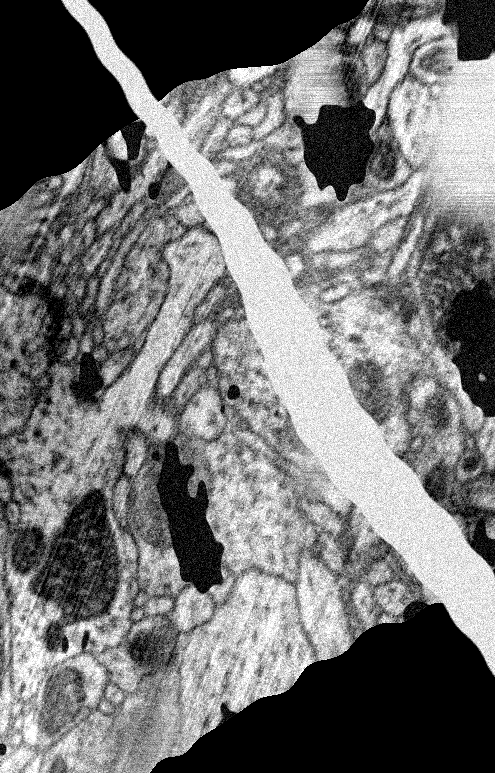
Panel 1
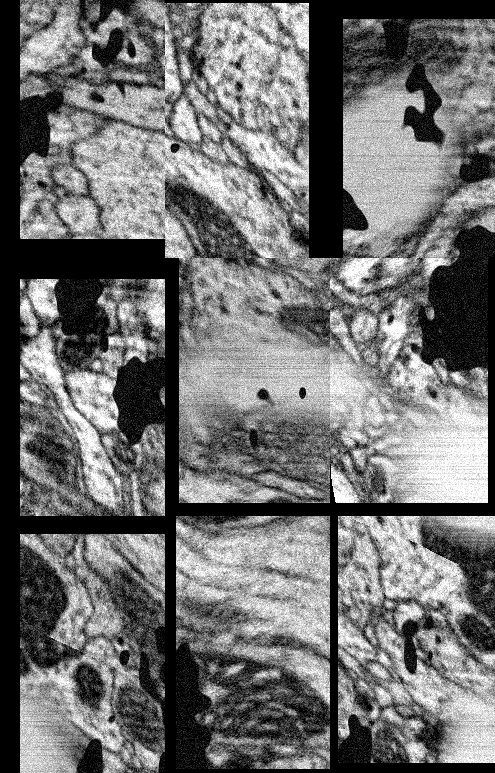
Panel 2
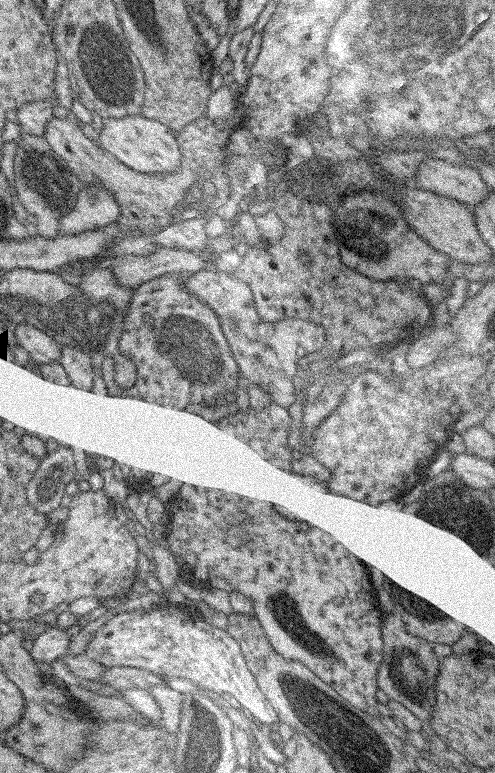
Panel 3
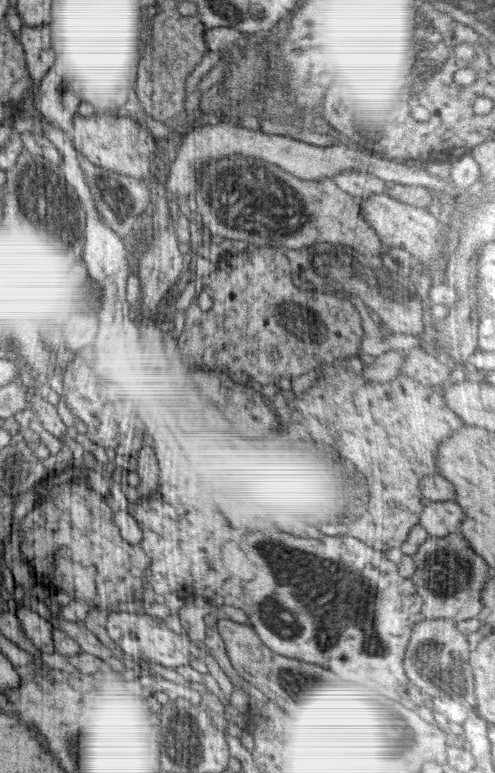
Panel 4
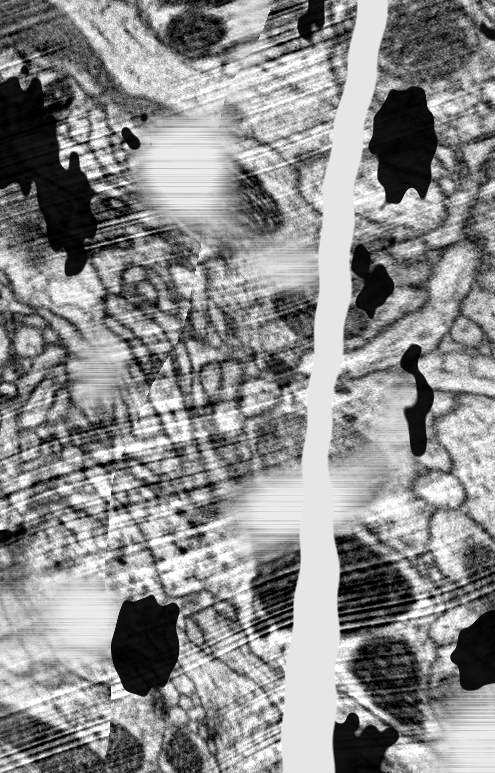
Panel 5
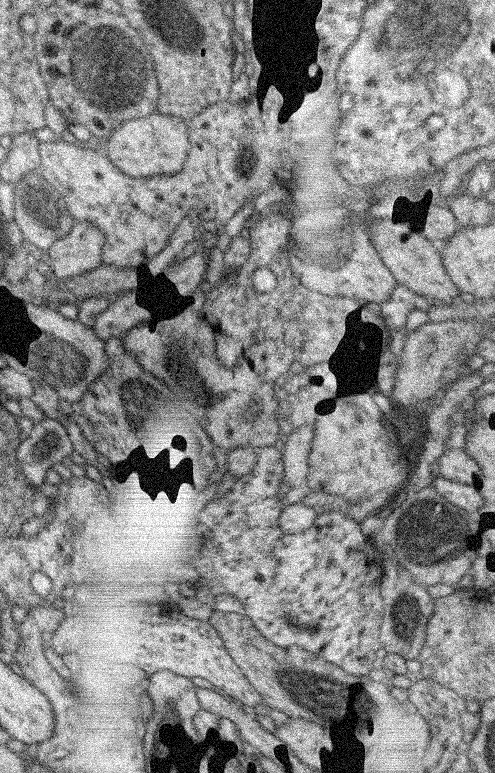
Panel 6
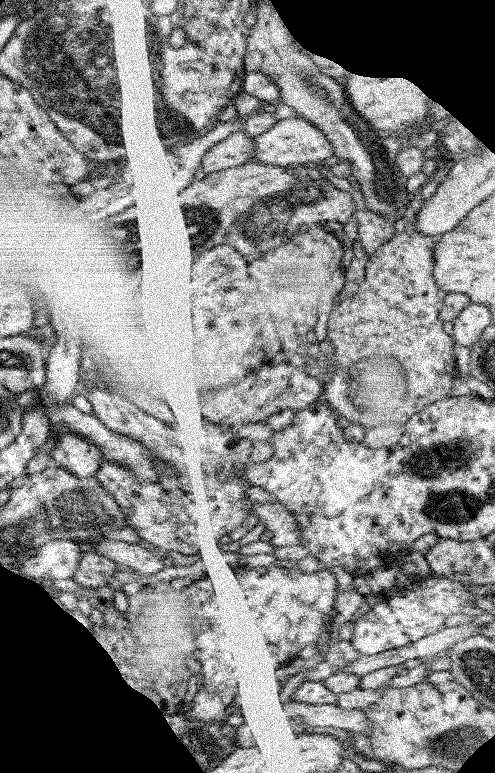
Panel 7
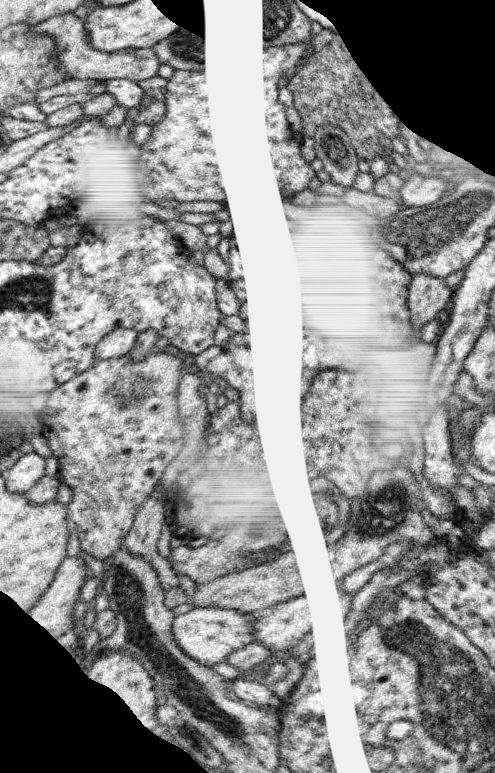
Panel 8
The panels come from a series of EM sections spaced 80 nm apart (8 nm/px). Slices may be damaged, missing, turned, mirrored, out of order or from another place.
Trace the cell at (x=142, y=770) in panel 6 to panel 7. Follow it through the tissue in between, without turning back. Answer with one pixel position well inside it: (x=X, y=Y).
(x=423, y=726)

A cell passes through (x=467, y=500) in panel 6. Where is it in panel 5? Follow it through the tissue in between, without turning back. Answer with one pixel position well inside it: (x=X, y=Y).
(x=440, y=489)

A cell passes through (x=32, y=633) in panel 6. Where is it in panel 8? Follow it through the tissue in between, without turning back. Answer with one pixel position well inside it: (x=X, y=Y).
(x=78, y=58)

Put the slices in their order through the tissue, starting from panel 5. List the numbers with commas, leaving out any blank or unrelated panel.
5, 2, 1, 4, 7, 8, 3, 6

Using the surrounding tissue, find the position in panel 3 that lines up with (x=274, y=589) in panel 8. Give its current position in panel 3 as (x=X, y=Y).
(x=426, y=203)

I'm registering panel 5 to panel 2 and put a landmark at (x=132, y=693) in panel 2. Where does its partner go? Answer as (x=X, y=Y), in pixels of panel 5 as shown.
(x=452, y=677)

